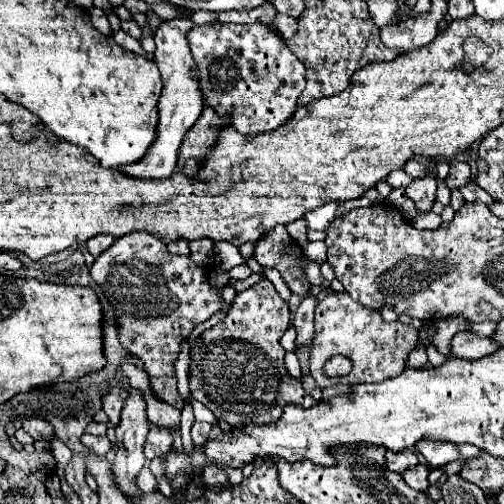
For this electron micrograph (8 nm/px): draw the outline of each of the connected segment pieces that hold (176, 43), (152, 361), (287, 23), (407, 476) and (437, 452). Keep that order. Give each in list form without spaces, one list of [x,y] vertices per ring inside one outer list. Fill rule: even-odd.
[[[161,22],[161,26],[155,32],[155,64],[161,70],[163,78],[163,92],[159,98],[159,126],[157,126],[157,138],[143,160],[127,166],[119,166],[119,172],[141,178],[141,180],[161,180],[169,178],[173,174],[177,164],[177,152],[183,142],[183,136],[187,134],[189,126],[197,122],[203,110],[203,94],[197,78],[197,66],[187,42],[187,32],[193,28],[193,22]]]
[[[135,232],[117,238],[99,256],[91,266],[91,276],[115,308],[121,344],[143,360],[153,396],[181,410],[185,400],[177,390],[175,378],[175,360],[181,342],[189,338],[197,324],[223,308],[221,292],[211,286],[207,268],[199,266],[189,256],[173,256],[161,240],[145,232]]]
[[[277,14],[275,16],[275,22],[273,22],[273,28],[281,34],[281,38],[289,40],[293,32],[297,32],[297,20],[287,16],[287,14]]]
[[[417,464],[409,470],[403,472],[403,480],[415,488],[415,490],[421,490],[421,492],[427,492],[429,488],[429,482],[427,482],[427,474],[429,474],[429,468],[425,464]]]
[[[421,440],[417,444],[417,450],[425,456],[431,468],[443,468],[445,464],[455,460],[471,460],[481,456],[481,450],[471,444],[451,444],[451,442]]]

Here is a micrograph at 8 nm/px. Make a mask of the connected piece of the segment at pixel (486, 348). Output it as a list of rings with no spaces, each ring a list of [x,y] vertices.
[[[465,330],[465,332],[455,334],[453,344],[451,344],[451,356],[475,360],[475,358],[483,358],[487,354],[493,354],[499,348],[501,348],[499,342],[495,342],[491,338],[481,338],[475,332]]]

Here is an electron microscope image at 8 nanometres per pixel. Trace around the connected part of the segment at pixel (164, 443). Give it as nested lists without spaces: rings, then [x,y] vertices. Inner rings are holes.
[[[153,426],[147,434],[147,440],[145,440],[145,458],[153,460],[157,456],[163,456],[169,452],[171,446],[173,446],[171,430],[161,428],[161,426]]]

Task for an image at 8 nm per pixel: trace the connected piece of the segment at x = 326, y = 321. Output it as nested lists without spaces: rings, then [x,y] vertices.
[[[343,294],[325,296],[315,308],[315,336],[309,350],[309,370],[317,378],[321,388],[333,386],[335,378],[329,378],[323,372],[323,364],[335,356],[347,356],[353,362],[349,374],[339,376],[339,384],[363,384],[363,382],[383,382],[385,378],[401,374],[407,366],[407,356],[415,348],[415,326],[401,322],[385,322],[377,310],[369,310]]]

